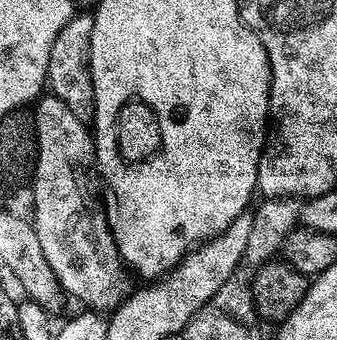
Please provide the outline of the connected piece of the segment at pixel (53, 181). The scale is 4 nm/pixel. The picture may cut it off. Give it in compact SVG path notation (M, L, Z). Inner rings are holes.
M41 95L35 101L35 108L36 166L30 177L30 221L61 289L81 300L84 306L107 309L122 296L122 261L107 215L99 212L100 204L88 189L88 179L94 176L96 154L93 133L62 98Z

